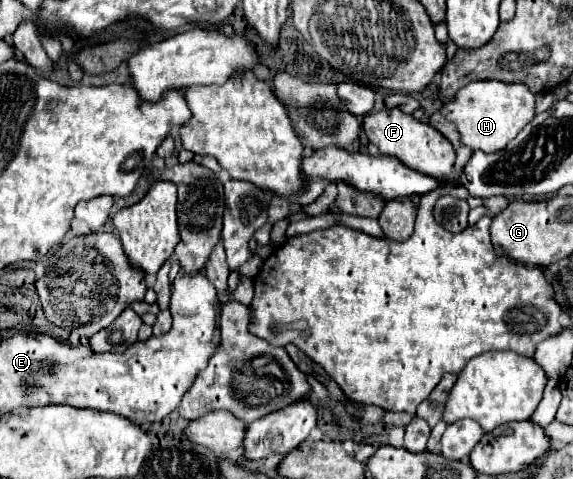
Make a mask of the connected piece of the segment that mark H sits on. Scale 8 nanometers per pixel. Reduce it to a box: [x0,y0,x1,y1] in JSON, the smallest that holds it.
[441,80,535,152]

